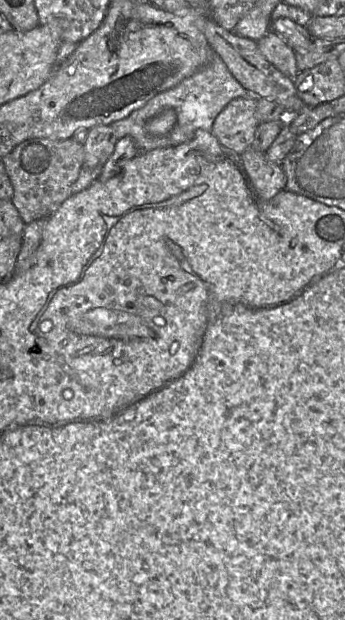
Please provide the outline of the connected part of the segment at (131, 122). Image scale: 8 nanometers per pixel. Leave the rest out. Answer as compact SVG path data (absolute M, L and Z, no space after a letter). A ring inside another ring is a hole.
M213 55L206 66L182 80L176 86L155 95L141 108L131 112L125 118L113 122L111 127L118 139L125 136L133 138L138 153L157 148L178 146L191 140L198 129L211 131L215 118L231 100L250 94L232 76L220 57ZM169 108L174 109L177 114L175 127L163 136L154 136L148 133L146 130L148 120Z

